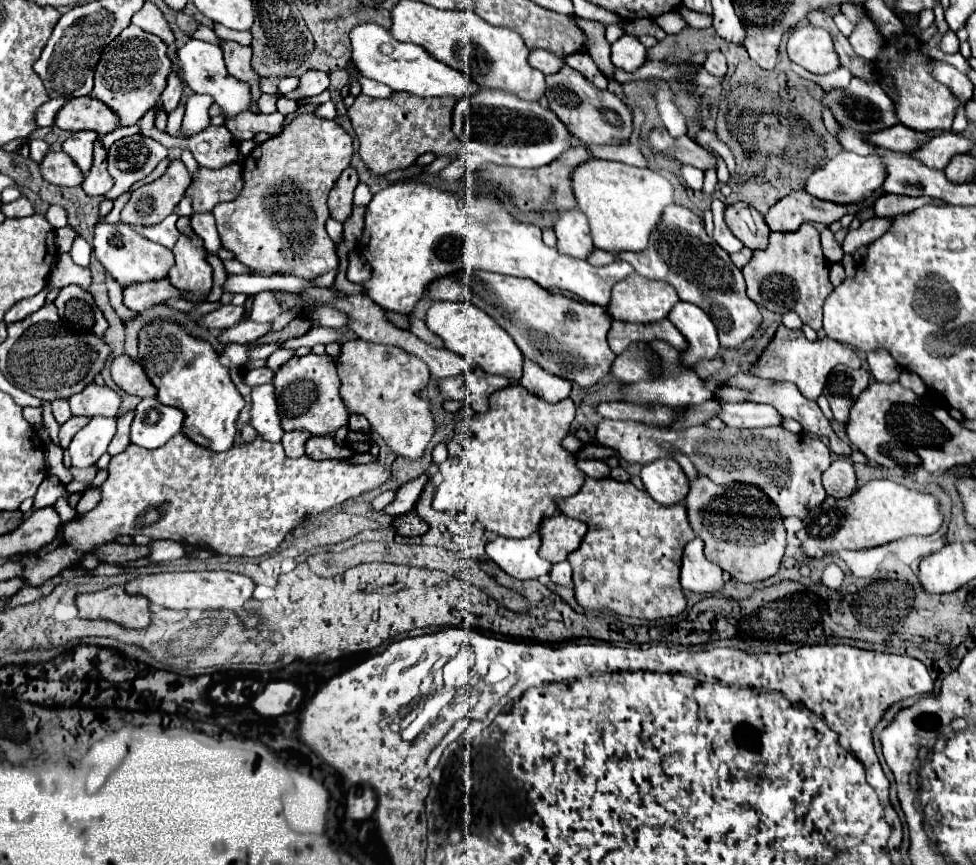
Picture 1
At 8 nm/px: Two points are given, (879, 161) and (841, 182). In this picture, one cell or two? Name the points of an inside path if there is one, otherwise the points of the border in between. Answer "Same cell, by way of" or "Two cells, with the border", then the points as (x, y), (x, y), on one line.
Same cell, by way of (861, 178)

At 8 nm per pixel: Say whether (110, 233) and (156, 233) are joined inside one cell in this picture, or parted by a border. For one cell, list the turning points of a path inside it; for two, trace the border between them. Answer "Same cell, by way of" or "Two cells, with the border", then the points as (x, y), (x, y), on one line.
Two cells, with the border (130, 225), (137, 234), (148, 238), (151, 242), (161, 243), (164, 247), (172, 249)

